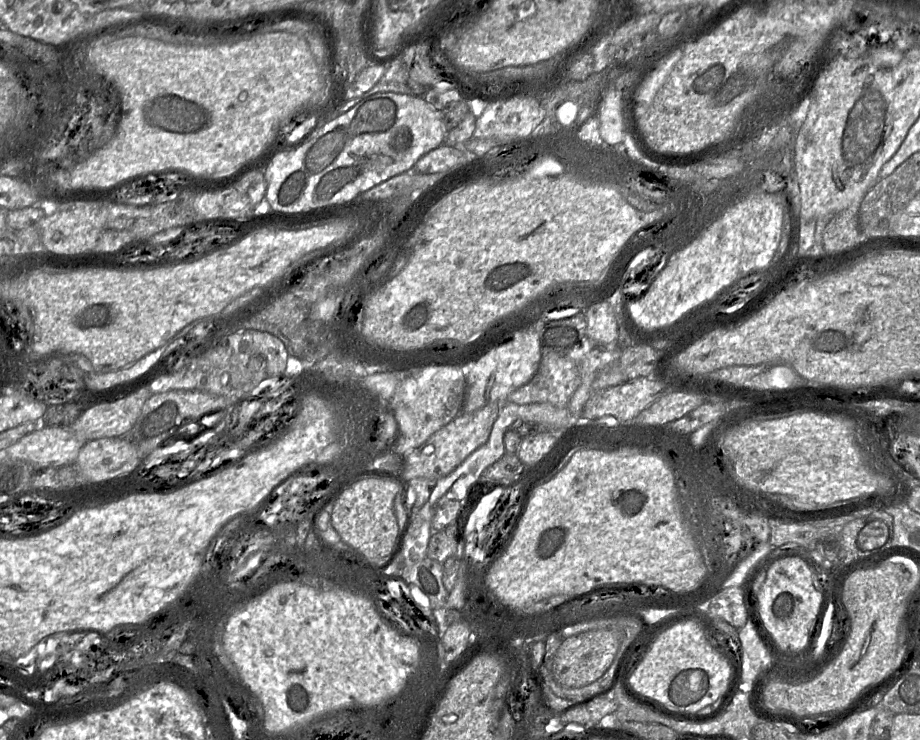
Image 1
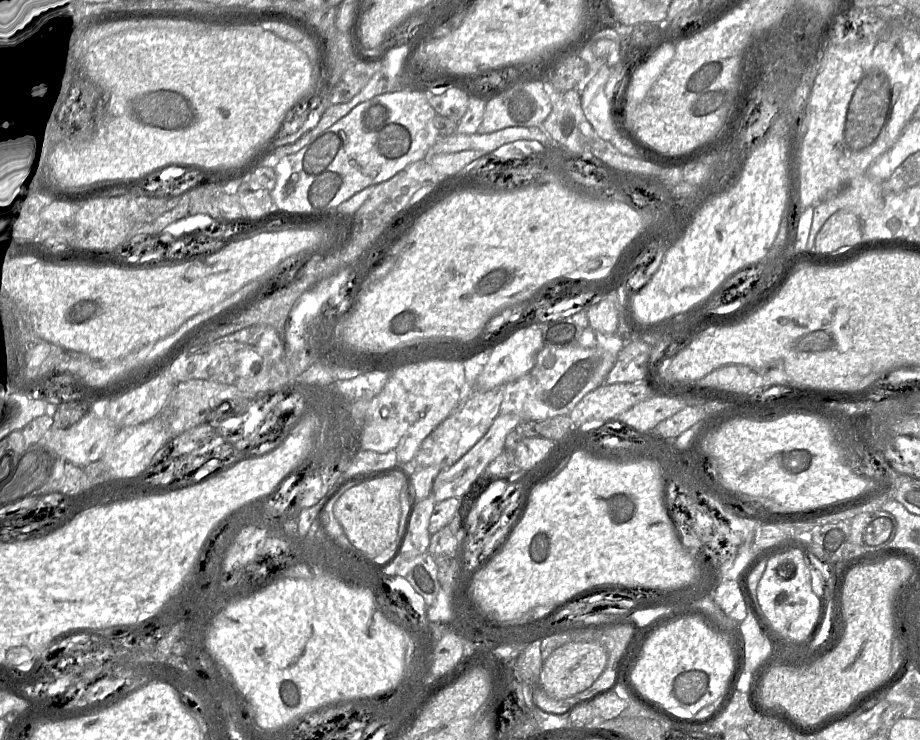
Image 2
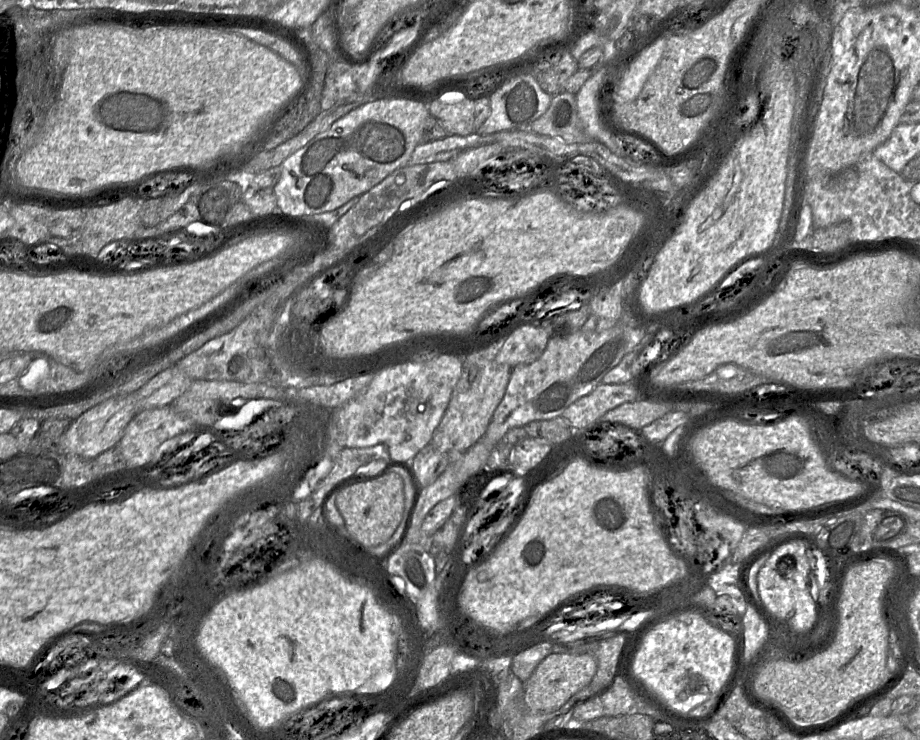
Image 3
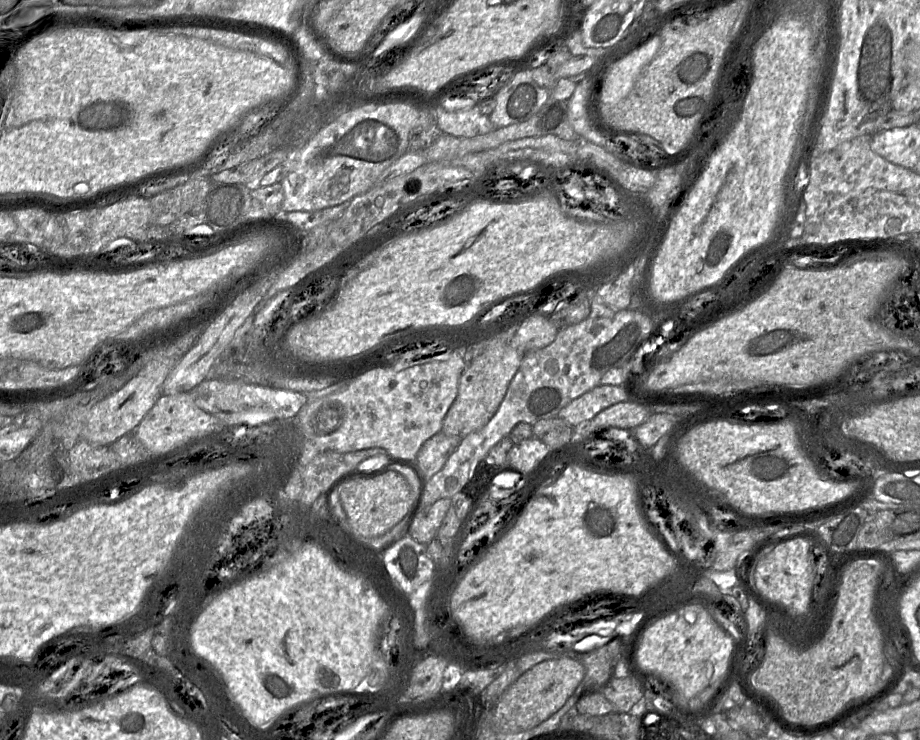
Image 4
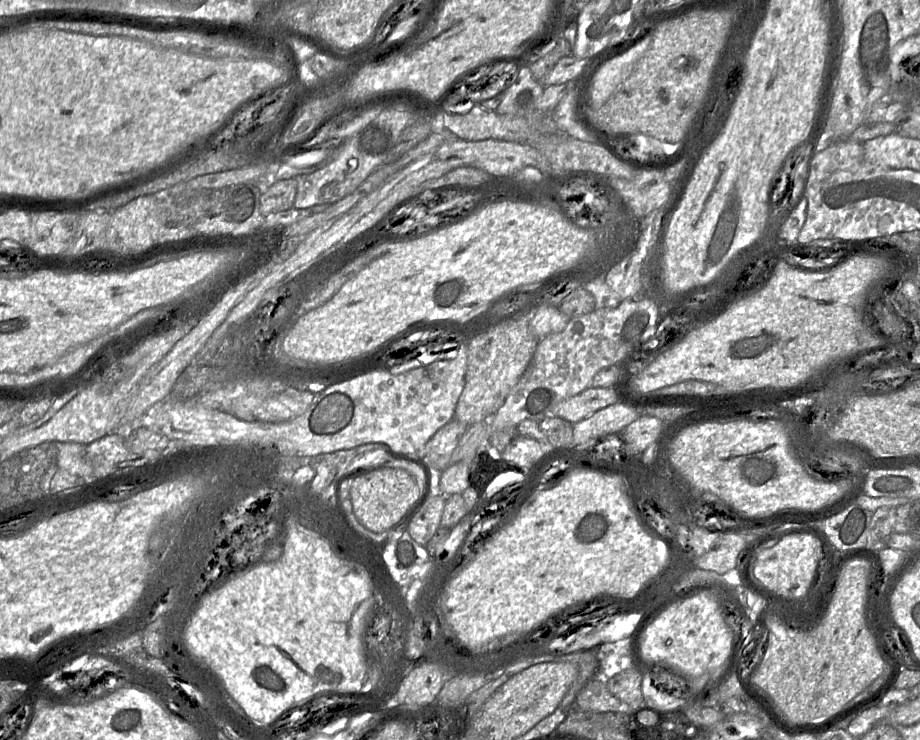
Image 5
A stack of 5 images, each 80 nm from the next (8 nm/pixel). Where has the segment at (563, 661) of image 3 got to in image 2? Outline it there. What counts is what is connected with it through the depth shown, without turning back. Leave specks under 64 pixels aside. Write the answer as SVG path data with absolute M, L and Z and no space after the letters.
M570 642L557 648L540 672L540 687L555 699L567 699L591 687L607 664L607 651L600 642Z

